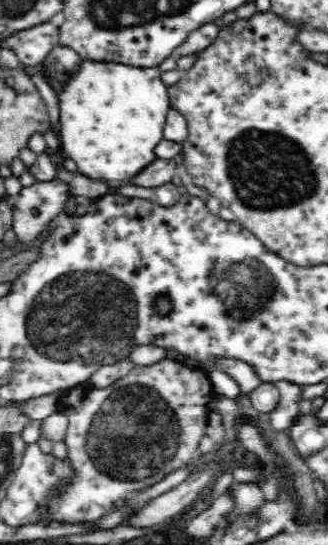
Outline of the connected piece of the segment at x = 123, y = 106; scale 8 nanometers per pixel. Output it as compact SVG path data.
M205 23L200 27L200 29L194 29L190 32L190 35L186 38L186 41L176 47L172 51L172 55L164 61L158 67L143 68L143 67L134 67L128 64L123 63L112 63L112 62L96 62L92 59L84 59L80 63L79 71L76 71L76 75L72 75L72 79L68 79L68 84L65 86L58 86L58 82L53 85L53 88L58 92L60 114L59 114L59 141L60 141L60 152L64 155L65 158L72 159L76 164L76 171L92 180L102 180L106 182L109 191L119 190L120 188L125 188L126 186L137 186L133 185L133 179L143 170L146 169L157 157L155 152L155 147L157 143L160 143L160 140L164 140L163 131L165 119L167 118L167 113L170 109L169 105L169 91L167 86L164 86L164 83L160 80L160 73L163 71L172 71L176 70L176 61L180 59L181 56L191 55L192 51L203 51L209 47L216 40L219 34L219 27L215 23Z

